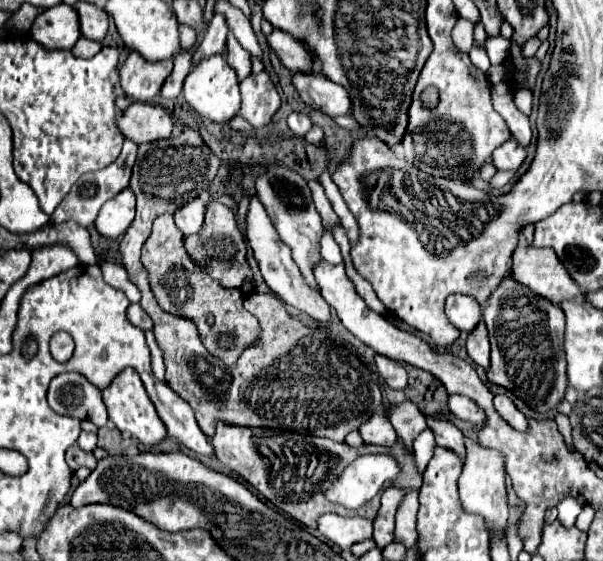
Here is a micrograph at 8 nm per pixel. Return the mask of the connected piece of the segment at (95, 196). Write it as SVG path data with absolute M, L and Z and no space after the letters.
M127 139L125 145L123 145L121 155L119 155L111 165L107 165L107 167L101 169L101 171L83 175L83 177L71 187L71 191L67 193L67 197L65 197L65 199L59 203L59 207L53 211L51 223L63 223L63 221L69 221L69 219L71 219L71 221L81 223L83 227L91 227L93 221L97 219L99 207L129 185L129 177L131 177L131 169L133 169L135 157L137 157L137 145L135 145L131 139Z

